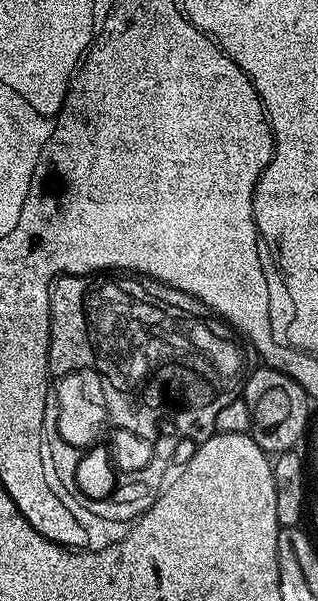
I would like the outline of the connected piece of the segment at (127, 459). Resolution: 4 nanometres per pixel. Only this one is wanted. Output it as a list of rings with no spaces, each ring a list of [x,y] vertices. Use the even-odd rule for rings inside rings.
[[[46,410],[45,420],[43,421],[43,429],[41,430],[41,456],[43,457],[43,473],[47,477],[47,485],[51,489],[51,493],[55,493],[55,497],[59,497],[59,501],[63,501],[63,505],[67,505],[67,499],[71,497],[71,491],[79,491],[79,495],[85,495],[85,499],[95,499],[95,501],[115,501],[115,495],[121,493],[123,487],[127,487],[127,481],[133,479],[135,475],[141,473],[141,467],[149,461],[149,449],[143,441],[137,441],[135,437],[129,437],[125,433],[117,435],[115,439],[115,427],[109,423],[99,423],[99,431],[97,433],[97,443],[87,447],[85,451],[85,441],[75,441],[75,437],[67,435],[67,429],[63,433],[59,433],[55,429],[55,425],[51,423],[51,419],[55,419],[51,412]],[[93,447],[103,447],[103,453],[107,457],[107,467],[111,471],[111,487],[107,489],[107,493],[95,497],[89,495],[81,483],[79,483],[79,467],[81,463],[93,453]]]

